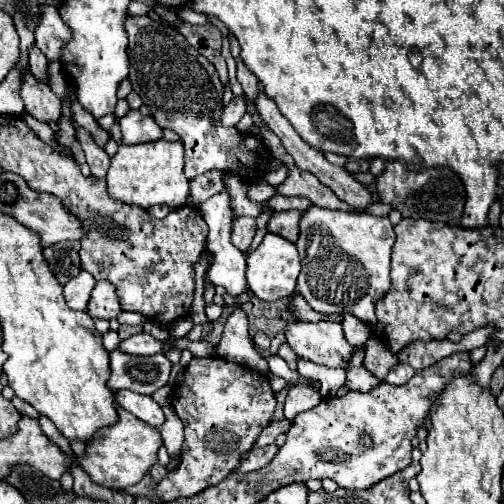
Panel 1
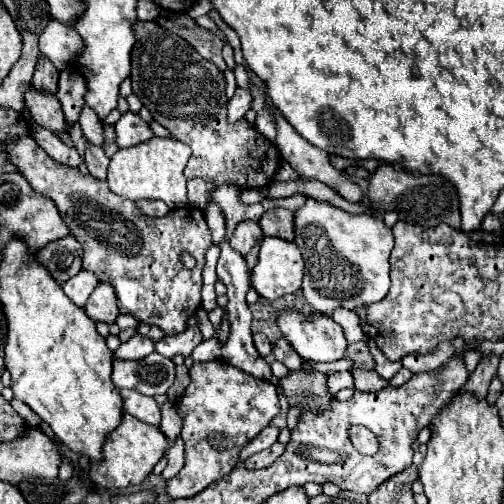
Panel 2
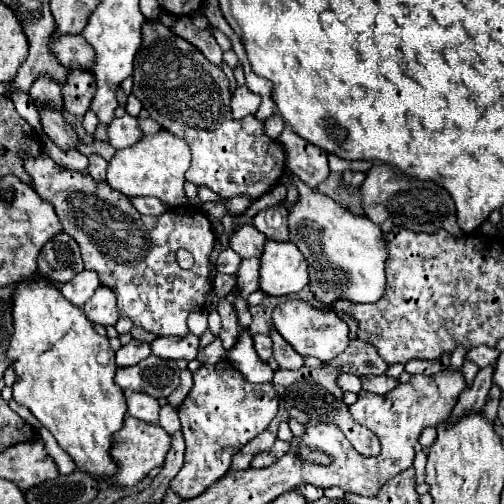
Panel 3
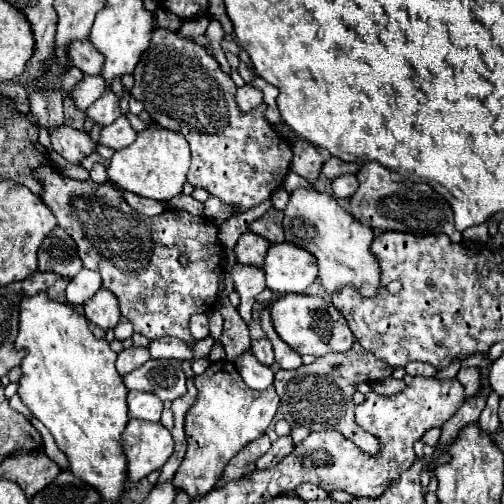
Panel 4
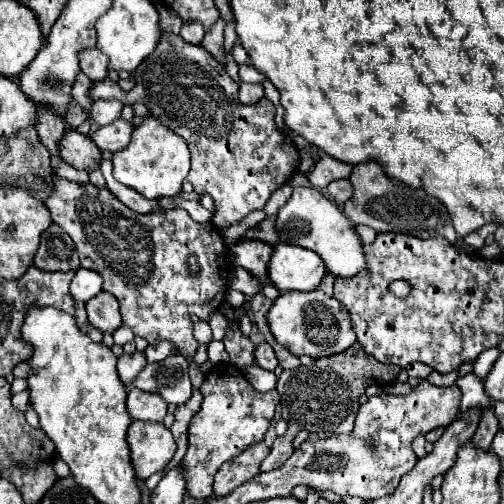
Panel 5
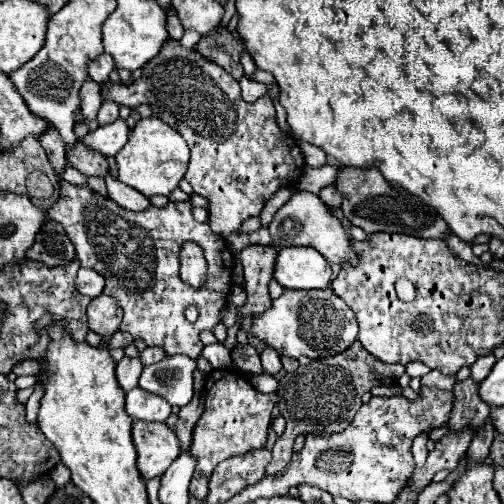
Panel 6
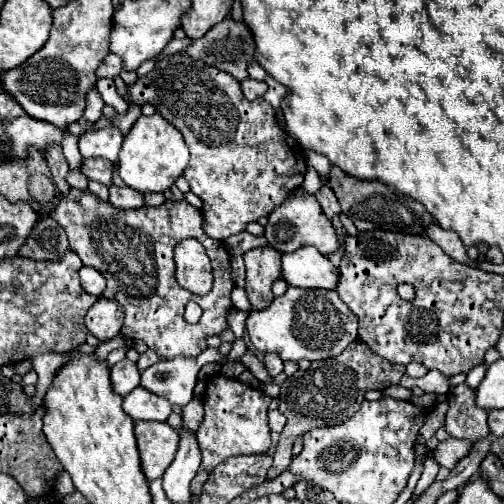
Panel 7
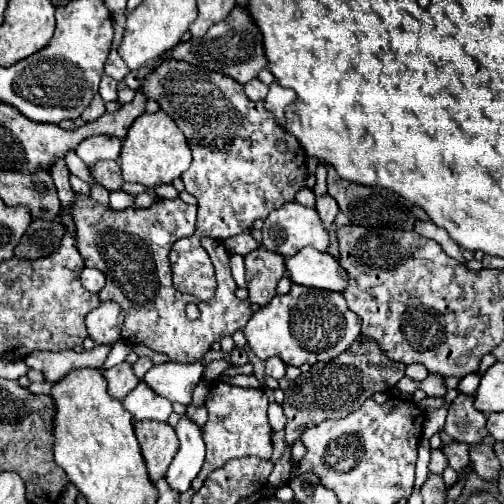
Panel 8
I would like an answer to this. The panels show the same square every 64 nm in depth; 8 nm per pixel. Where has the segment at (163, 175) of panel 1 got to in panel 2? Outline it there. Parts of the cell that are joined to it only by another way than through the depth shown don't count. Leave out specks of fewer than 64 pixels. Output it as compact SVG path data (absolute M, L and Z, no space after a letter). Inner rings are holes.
M152 138L144 144L120 148L110 158L108 186L114 194L128 200L162 200L170 208L180 208L188 204L186 198L186 176L184 166L188 162L190 148L176 138Z

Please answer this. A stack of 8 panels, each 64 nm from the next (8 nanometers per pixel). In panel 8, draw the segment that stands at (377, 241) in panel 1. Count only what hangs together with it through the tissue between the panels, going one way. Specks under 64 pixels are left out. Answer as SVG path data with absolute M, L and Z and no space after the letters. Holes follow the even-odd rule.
M286 202L284 206L280 206L278 210L274 210L266 220L264 220L264 246L272 252L278 252L282 254L284 258L288 256L294 256L300 248L304 246L314 246L318 248L320 252L326 252L328 246L330 246L330 234L328 234L328 228L322 224L316 208L306 208L302 204L296 204L296 202Z

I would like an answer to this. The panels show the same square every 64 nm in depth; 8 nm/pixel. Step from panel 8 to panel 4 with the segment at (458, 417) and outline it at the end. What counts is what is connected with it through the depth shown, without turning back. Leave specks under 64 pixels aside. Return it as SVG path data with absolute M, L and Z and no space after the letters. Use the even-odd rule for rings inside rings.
M460 368L456 378L466 386L466 398L476 396L480 392L480 388L482 388L482 384L480 384L480 370L478 368Z

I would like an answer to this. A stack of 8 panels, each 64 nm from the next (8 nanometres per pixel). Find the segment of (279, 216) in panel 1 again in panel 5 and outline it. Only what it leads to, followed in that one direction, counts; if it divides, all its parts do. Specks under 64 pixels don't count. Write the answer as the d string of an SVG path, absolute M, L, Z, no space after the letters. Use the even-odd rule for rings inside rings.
M266 216L260 224L256 224L254 228L248 228L244 238L246 240L256 238L256 240L262 240L262 242L268 242L268 244L274 246L280 240L278 230L276 230L276 216Z

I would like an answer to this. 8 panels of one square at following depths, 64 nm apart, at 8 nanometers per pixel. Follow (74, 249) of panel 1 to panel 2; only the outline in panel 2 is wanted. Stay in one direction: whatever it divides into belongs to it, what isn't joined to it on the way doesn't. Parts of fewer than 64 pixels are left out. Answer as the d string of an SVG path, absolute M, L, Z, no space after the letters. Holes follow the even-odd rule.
M66 236L64 240L56 240L38 250L38 260L44 262L60 284L64 284L82 270L82 246L74 236Z

